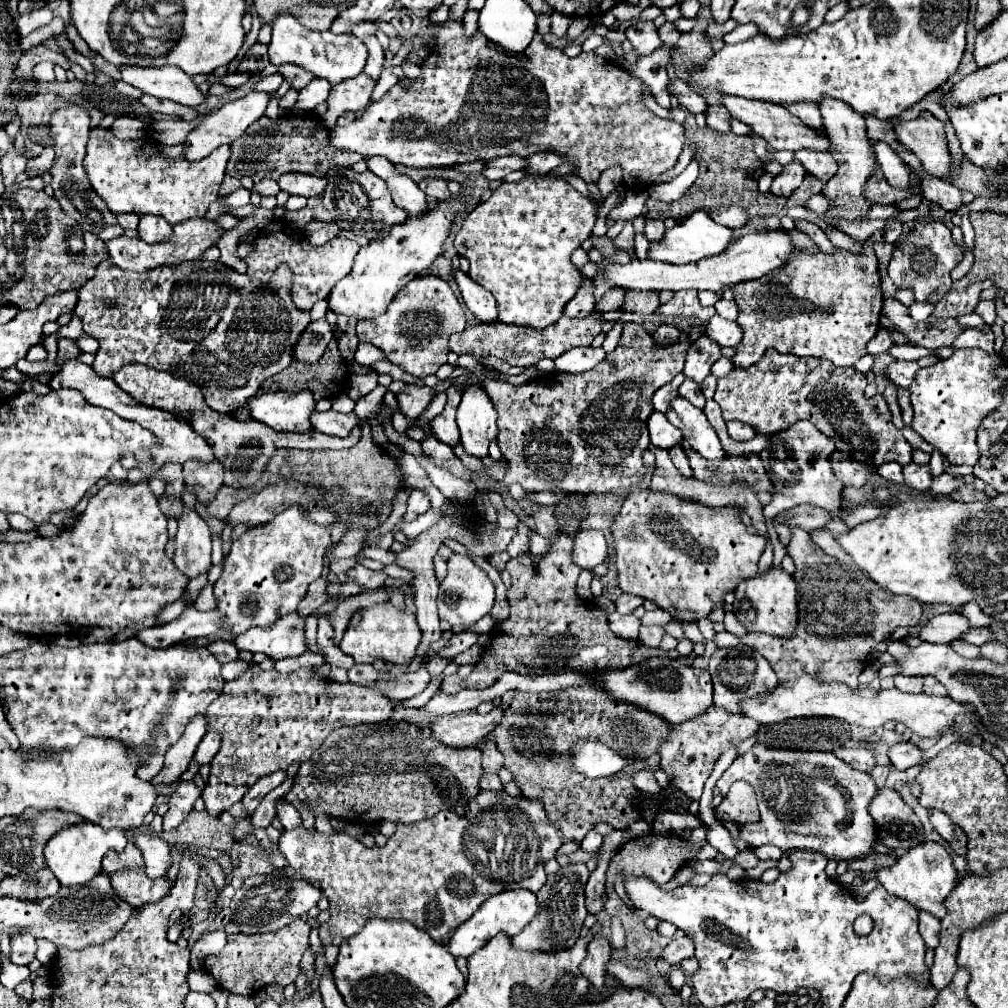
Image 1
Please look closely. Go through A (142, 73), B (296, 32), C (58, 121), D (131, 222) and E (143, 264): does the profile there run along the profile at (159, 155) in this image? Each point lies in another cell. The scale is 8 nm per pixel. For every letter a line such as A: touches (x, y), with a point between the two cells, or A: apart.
A: apart
B: apart
C: touches (89, 180)
D: touches (129, 212)
E: touches (189, 218)

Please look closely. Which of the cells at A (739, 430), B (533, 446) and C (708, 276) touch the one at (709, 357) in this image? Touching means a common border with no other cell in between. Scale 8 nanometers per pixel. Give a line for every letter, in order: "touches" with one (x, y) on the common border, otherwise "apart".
A: apart
B: touches (687, 350)
C: apart

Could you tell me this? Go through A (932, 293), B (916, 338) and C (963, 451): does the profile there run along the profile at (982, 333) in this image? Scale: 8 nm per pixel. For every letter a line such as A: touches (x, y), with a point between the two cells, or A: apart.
A: apart
B: touches (959, 336)
C: touches (977, 348)

